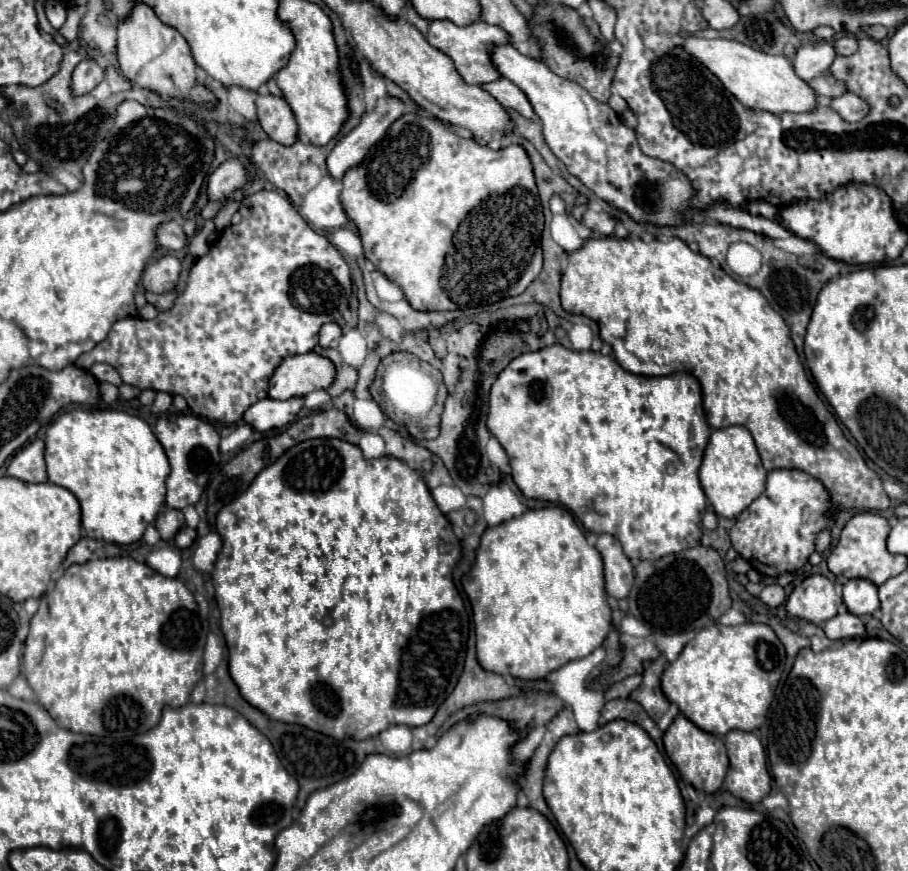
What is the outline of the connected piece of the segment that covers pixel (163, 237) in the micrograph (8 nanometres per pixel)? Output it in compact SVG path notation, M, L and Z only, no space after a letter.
M176 220L162 222L156 228L156 242L168 250L182 250L186 246L186 234Z

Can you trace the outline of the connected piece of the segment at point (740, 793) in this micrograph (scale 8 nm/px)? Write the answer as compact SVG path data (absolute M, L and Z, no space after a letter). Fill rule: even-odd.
M732 730L724 742L730 758L726 788L744 802L760 802L770 792L770 774L760 740L752 732Z

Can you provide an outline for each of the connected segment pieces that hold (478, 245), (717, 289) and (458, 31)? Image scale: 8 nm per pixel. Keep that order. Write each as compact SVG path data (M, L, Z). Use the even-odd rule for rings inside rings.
M406 112L388 128L386 136L370 148L366 158L358 166L350 168L344 174L342 184L344 184L344 188L340 194L340 202L342 202L342 208L344 208L346 216L350 218L350 222L358 228L364 256L374 264L374 268L380 274L384 274L388 280L396 282L402 288L406 300L410 302L410 306L414 310L434 312L434 310L464 310L464 308L488 306L488 304L500 302L508 296L522 294L536 280L536 276L542 270L540 238L542 238L544 214L542 214L542 204L540 204L534 174L532 174L532 164L530 164L524 148L520 148L520 146L508 146L504 150L490 150L486 146L478 146L474 140L460 138L458 134L450 132L442 122L438 122L434 116L430 116L426 112L422 112L422 114Z
M590 236L580 250L576 252L570 252L568 254L568 266L566 270L562 272L562 286L560 286L560 300L562 300L562 308L570 314L582 314L586 318L592 318L596 320L598 328L600 328L600 338L604 342L608 342L612 346L612 352L614 352L614 358L618 360L618 364L632 372L632 374L642 374L642 376L670 376L670 374L676 374L676 372L690 372L700 384L702 384L702 392L704 392L704 410L706 410L706 420L710 426L714 428L728 428L732 424L740 424L744 428L750 430L754 442L756 442L756 448L762 456L762 464L766 470L774 470L774 468L798 468L798 470L804 470L808 474L812 474L814 478L822 480L822 484L830 490L830 496L832 500L842 508L842 510L850 510L850 508L856 508L856 510L886 510L890 506L890 498L886 496L884 488L882 488L882 482L878 478L878 474L874 470L870 470L864 462L864 458L860 456L860 466L858 466L858 450L846 440L846 436L842 434L842 428L838 426L838 420L834 418L832 412L828 412L824 400L818 396L814 384L810 382L810 378L806 376L806 370L796 354L796 348L794 348L794 342L790 338L790 328L786 326L786 322L782 320L782 316L778 312L772 310L772 306L768 304L768 300L764 298L762 302L762 294L760 290L756 288L750 288L742 282L736 282L734 278L730 278L720 266L714 268L710 258L698 254L698 252L692 252L688 248L686 242L682 242L680 238L672 238L670 242L660 242L660 240L652 240L650 244L646 244L644 240L636 238L636 244L628 238L606 238L606 236Z
M432 20L430 22L430 30L426 34L426 40L438 48L440 52L444 52L446 56L452 58L458 74L468 82L468 84L486 84L490 80L496 80L500 78L498 70L494 68L492 60L490 60L490 46L492 44L508 44L508 36L506 32L502 32L498 26L492 26L492 24L486 24L486 22L474 22L474 24L468 24L468 26L456 26L454 22L450 20Z

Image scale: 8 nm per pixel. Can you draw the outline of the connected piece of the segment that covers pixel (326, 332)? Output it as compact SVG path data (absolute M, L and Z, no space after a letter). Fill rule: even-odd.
M328 322L320 328L320 346L338 348L340 336L342 336L342 328L336 322Z

